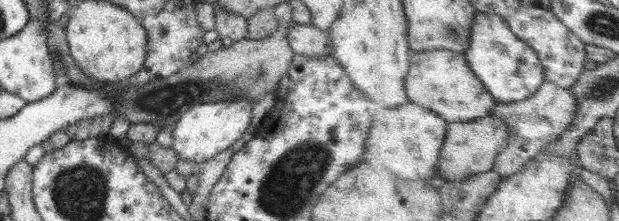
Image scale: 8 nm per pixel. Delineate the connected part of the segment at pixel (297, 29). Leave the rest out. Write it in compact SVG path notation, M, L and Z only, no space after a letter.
M294 24L287 32L287 39L294 54L305 57L325 57L332 53L330 32L313 24Z

